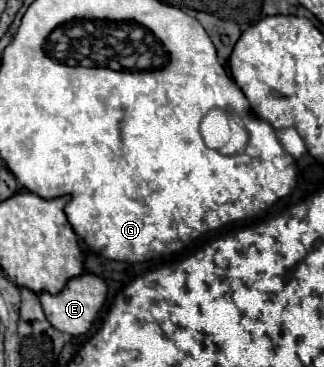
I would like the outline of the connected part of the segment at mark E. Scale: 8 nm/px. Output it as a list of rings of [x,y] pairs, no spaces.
[[[83,273],[81,277],[71,279],[65,285],[65,289],[61,293],[57,293],[55,297],[43,293],[39,299],[41,299],[43,311],[47,315],[47,321],[55,329],[59,329],[63,333],[69,333],[69,335],[83,335],[83,333],[87,333],[91,329],[99,309],[105,303],[105,297],[107,297],[107,287],[105,287],[103,279],[99,279],[97,275],[91,275],[91,273]]]

